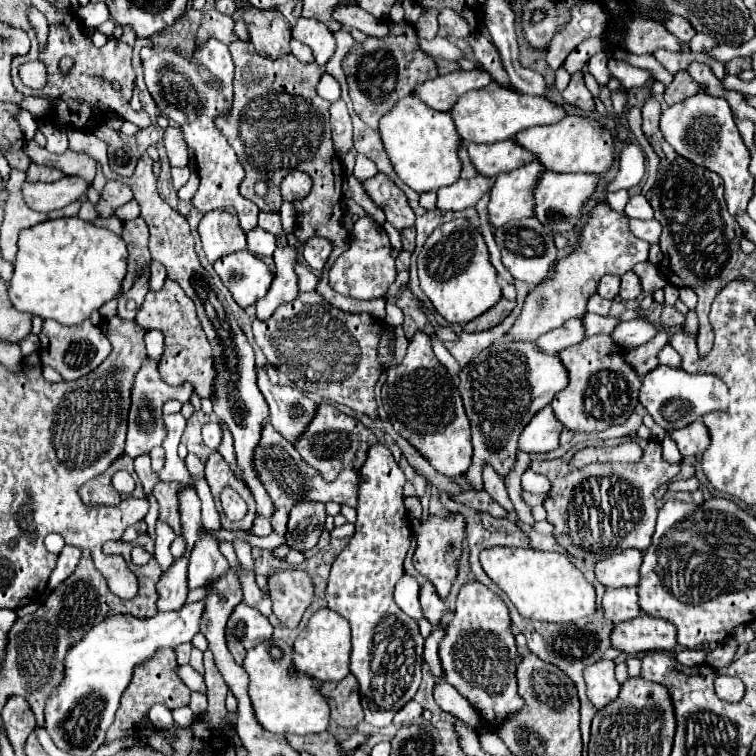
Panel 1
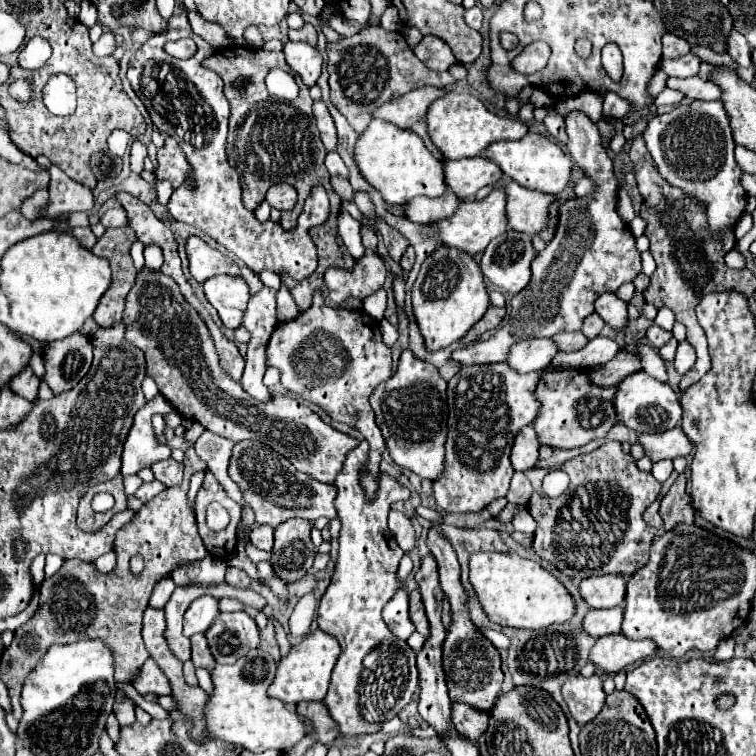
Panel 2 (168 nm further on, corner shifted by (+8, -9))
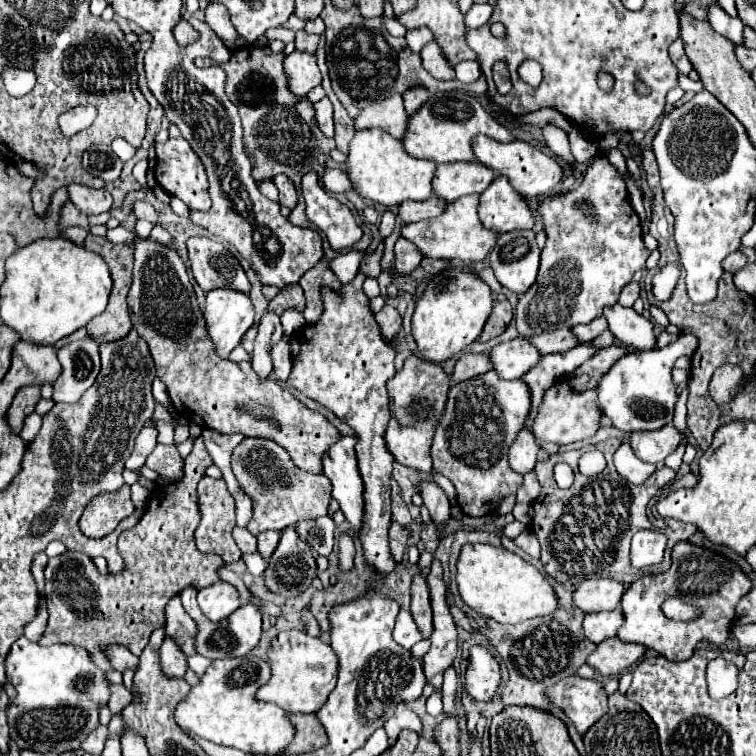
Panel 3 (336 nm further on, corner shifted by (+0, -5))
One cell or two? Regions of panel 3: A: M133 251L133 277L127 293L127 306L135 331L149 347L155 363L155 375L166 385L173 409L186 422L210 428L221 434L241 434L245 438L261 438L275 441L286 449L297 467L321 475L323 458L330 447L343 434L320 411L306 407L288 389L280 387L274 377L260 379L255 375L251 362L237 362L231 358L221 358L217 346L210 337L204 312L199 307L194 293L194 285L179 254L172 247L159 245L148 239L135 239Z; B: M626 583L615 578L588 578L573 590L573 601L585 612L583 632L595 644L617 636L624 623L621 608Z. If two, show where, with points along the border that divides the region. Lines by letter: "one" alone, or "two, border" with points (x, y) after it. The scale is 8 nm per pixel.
A: one
B: two, border (620, 608), (587, 612), (585, 614)

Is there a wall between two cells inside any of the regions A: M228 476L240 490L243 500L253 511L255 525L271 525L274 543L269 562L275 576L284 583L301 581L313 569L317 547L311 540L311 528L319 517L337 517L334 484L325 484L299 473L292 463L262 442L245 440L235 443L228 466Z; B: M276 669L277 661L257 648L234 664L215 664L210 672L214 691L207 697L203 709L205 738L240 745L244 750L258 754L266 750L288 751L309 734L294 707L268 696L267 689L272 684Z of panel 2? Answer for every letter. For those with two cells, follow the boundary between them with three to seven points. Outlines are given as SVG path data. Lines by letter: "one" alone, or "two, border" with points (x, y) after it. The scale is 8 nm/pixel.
A: two, border (312, 524), (304, 518), (290, 518), (274, 528)
B: one

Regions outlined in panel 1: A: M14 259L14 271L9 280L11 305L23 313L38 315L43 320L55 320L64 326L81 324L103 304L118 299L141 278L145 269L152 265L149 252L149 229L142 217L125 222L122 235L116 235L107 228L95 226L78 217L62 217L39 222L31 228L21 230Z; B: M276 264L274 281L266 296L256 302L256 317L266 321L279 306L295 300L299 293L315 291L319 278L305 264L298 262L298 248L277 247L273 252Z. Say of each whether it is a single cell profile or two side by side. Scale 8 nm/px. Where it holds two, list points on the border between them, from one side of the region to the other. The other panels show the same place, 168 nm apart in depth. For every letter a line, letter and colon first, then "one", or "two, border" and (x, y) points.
A: two, border (122, 235), (121, 237), (127, 247), (127, 258), (126, 273), (121, 281), (121, 292)
B: two, border (299, 263), (294, 269), (299, 292)

